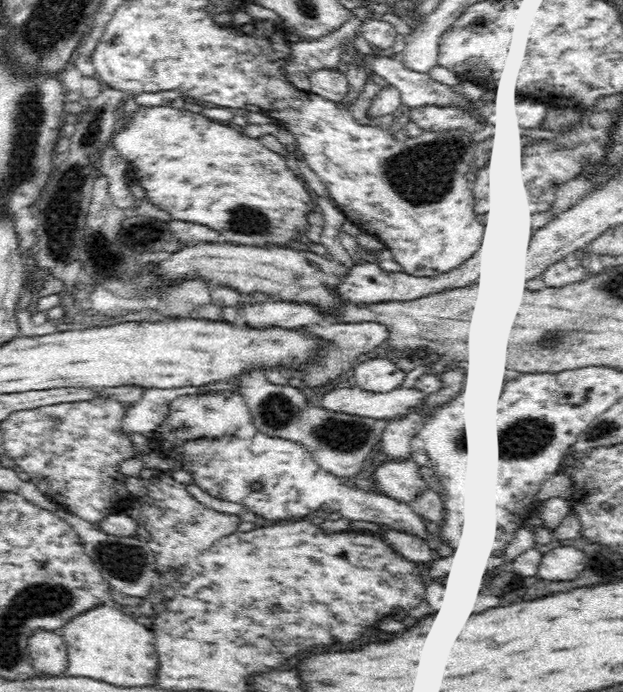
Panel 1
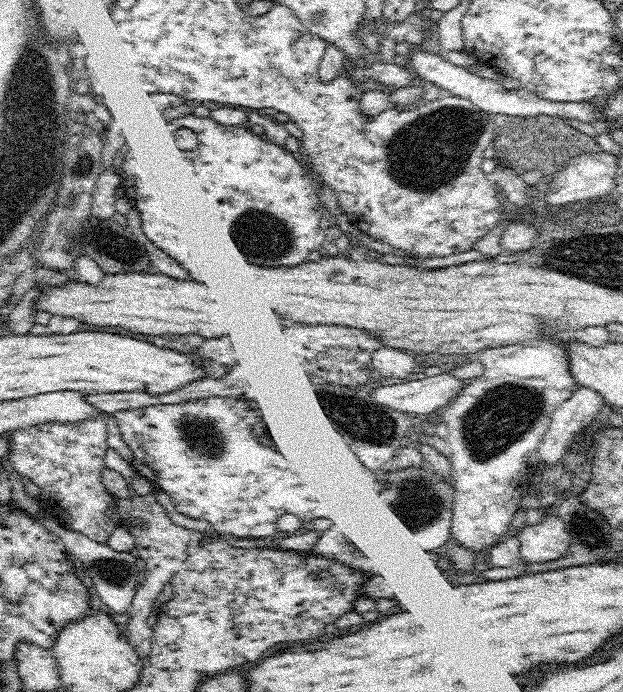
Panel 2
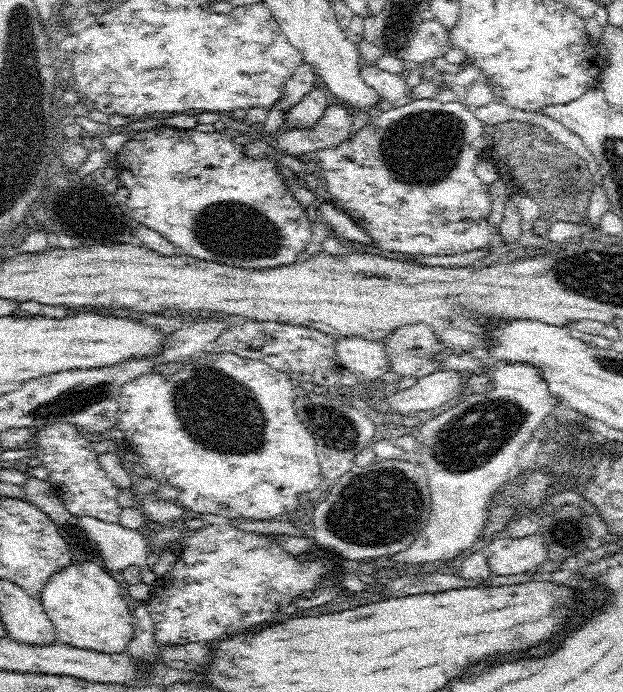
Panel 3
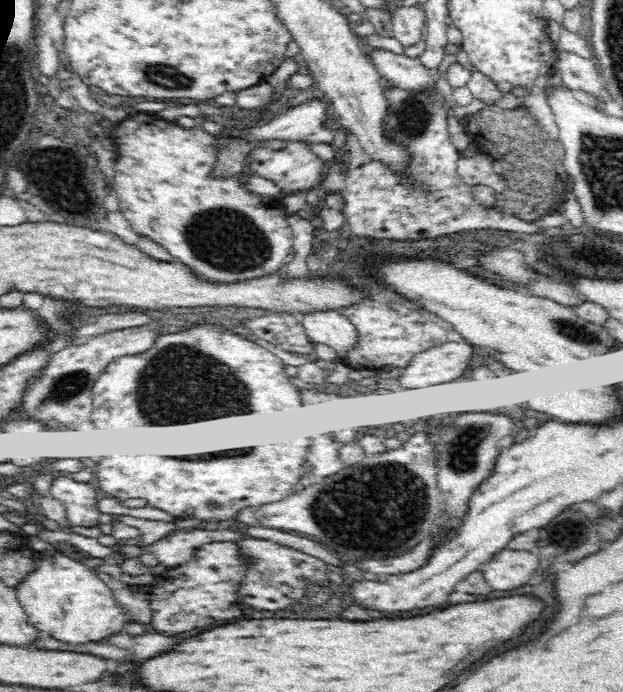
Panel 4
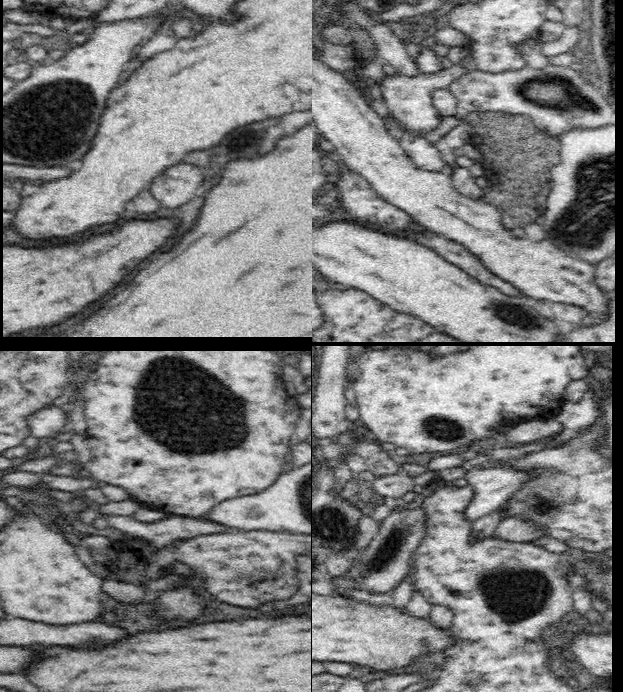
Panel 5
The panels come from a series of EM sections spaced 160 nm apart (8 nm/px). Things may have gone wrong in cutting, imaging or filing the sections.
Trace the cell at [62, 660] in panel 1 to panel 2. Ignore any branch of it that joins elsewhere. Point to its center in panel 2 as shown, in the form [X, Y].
[33, 664]

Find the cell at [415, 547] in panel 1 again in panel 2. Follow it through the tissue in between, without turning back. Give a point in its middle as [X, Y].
[414, 509]

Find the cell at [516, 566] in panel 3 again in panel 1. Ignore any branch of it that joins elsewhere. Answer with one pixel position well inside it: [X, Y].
[565, 562]

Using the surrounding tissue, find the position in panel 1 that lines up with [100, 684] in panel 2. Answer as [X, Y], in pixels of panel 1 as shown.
[92, 650]

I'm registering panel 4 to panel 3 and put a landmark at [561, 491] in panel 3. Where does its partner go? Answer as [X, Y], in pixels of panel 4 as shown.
[561, 509]

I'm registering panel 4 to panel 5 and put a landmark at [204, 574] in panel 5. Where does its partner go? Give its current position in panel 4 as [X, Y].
[193, 568]

